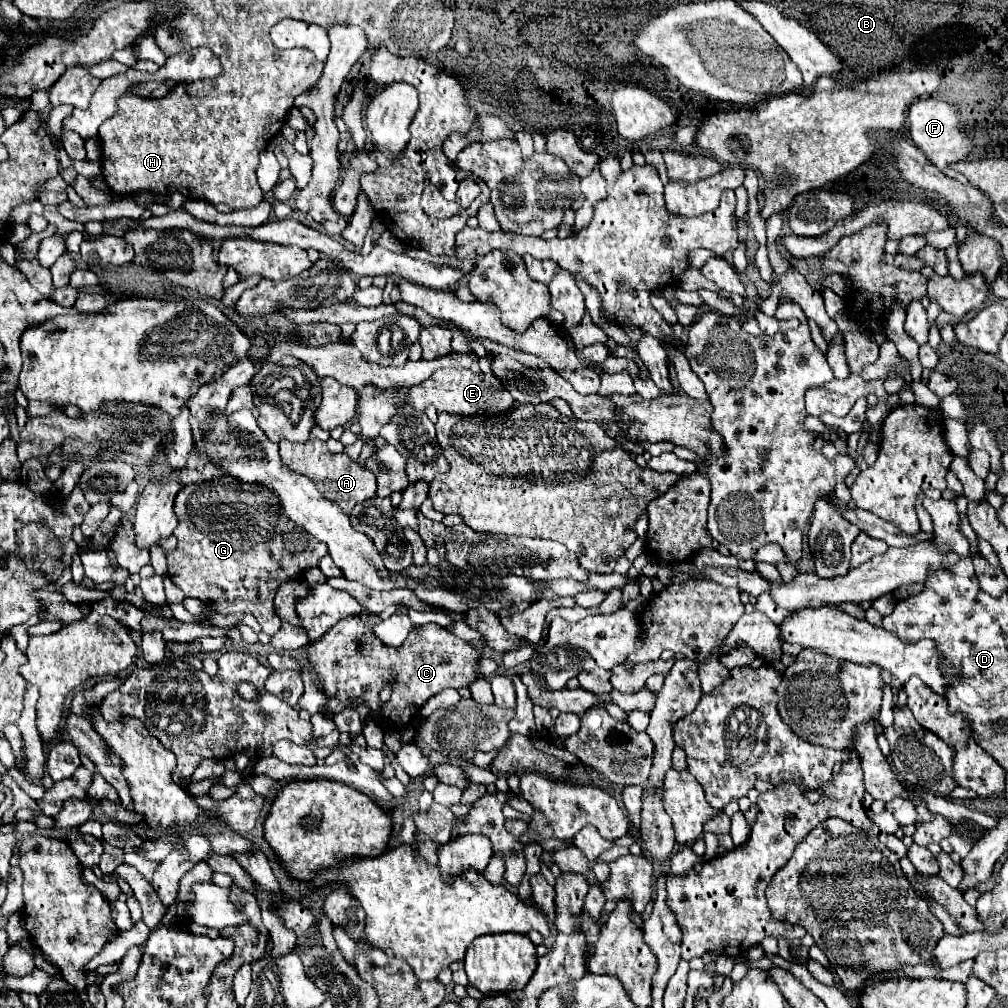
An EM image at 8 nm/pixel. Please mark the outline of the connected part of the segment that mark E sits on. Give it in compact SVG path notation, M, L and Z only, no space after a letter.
M442 368L436 370L426 382L416 384L408 390L410 404L422 412L424 404L434 404L438 412L448 414L466 414L466 416L500 416L512 410L514 398L508 394L508 390L502 390L504 384L496 380L492 372L472 372L466 368Z

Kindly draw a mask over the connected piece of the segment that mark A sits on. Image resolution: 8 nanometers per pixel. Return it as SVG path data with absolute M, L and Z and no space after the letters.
M286 438L280 440L280 458L282 462L294 470L296 474L304 474L310 480L314 480L316 486L320 486L322 496L326 500L338 504L346 514L366 498L372 498L376 494L376 478L370 470L360 466L358 462L350 460L344 452L334 453L326 448L322 440L306 440L306 442L290 442Z

